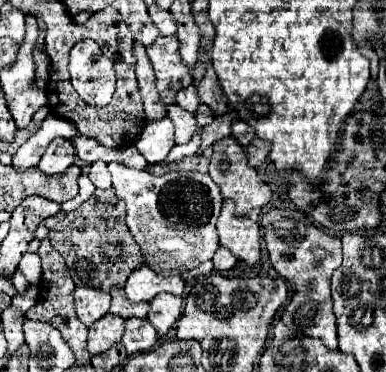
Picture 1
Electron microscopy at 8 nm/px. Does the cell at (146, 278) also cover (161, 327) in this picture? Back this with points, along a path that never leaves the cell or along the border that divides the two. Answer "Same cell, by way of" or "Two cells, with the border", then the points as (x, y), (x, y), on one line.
Two cells, with the border (150, 303), (158, 295), (164, 293), (174, 294), (175, 296), (182, 296)

